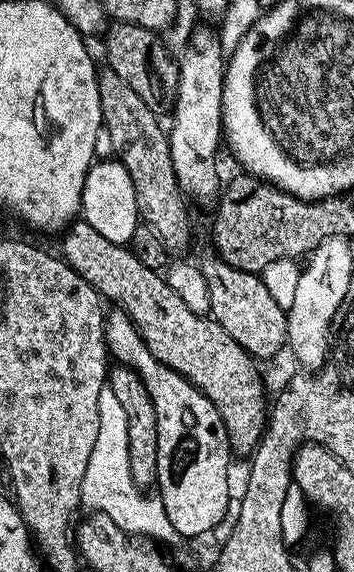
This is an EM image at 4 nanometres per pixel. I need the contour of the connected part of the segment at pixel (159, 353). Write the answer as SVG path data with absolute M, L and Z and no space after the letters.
M83 220L71 222L61 238L61 257L81 278L88 280L103 299L110 301L111 298L113 305L134 321L144 344L148 344L148 352L168 368L180 372L202 395L212 400L216 412L220 412L220 420L224 420L231 451L235 455L253 455L268 425L268 398L266 402L266 390L258 375L259 363L213 318L192 312L192 308L172 292L165 277L140 264L125 245L104 239Z

